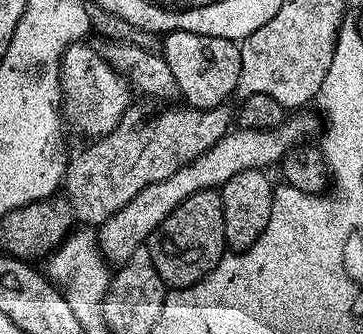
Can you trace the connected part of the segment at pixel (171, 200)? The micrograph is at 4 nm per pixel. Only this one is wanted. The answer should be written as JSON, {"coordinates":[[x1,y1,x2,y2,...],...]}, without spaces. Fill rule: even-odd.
{"coordinates":[[290,118,281,124,280,127,274,127,271,131,260,131,259,129,251,129,250,127,242,127,240,129,230,129,219,141,215,141,215,145,211,145,211,149,207,149,207,153,203,153,199,157,195,157,195,161,191,161,187,165,183,165,183,169,179,169,179,173,171,173,171,177,167,177,167,181,155,181,155,185,147,185,147,189,143,189,139,193,135,193,135,197,131,197,131,201,127,203,119,211,109,218,106,223,101,224,96,232,95,238,101,244,101,254,105,257,105,262,110,265,120,265,126,263,131,257,131,253,135,253,135,249,146,246,147,240,157,230,158,225,172,213,183,201,187,201,187,197,191,197,200,191,212,191,220,189,224,183,231,181,231,177,235,177,235,173,243,173,247,169,269,169,269,166,280,164,281,160,293,147,298,146,302,142,301,139,305,135,305,123,301,119]]}

